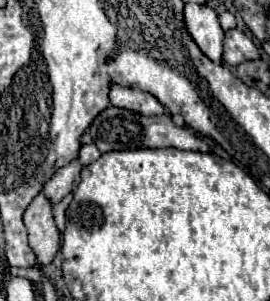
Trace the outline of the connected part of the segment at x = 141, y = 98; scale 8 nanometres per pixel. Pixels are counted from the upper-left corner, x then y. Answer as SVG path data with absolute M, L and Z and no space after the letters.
M110 83L108 97L110 97L110 103L114 107L130 109L130 111L136 111L142 115L162 115L164 113L164 107L150 93L130 89L130 87L122 87L118 83Z

